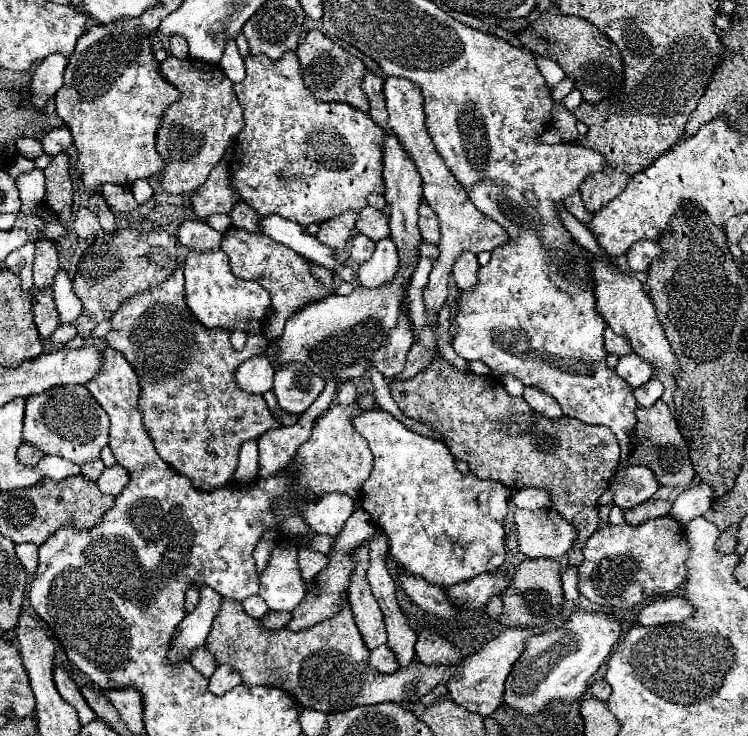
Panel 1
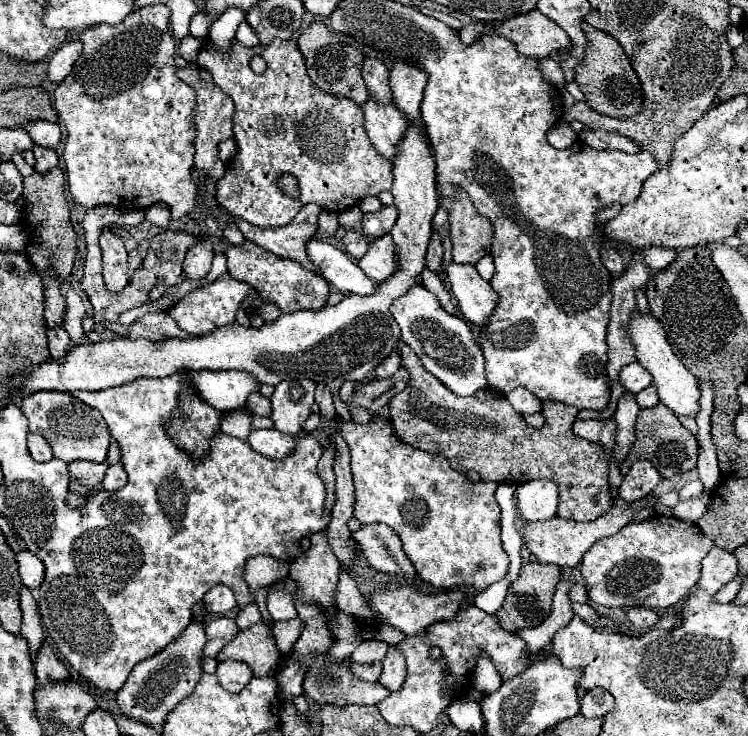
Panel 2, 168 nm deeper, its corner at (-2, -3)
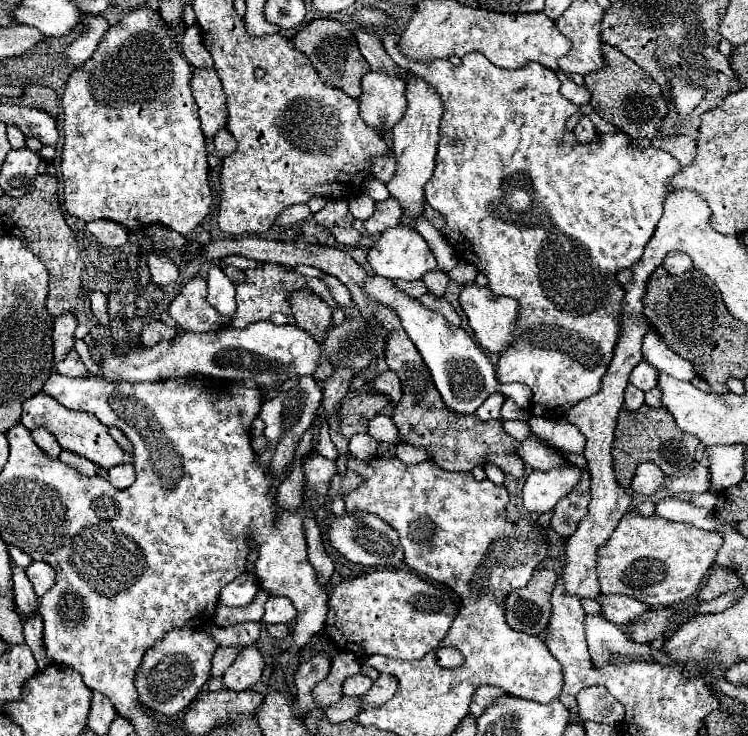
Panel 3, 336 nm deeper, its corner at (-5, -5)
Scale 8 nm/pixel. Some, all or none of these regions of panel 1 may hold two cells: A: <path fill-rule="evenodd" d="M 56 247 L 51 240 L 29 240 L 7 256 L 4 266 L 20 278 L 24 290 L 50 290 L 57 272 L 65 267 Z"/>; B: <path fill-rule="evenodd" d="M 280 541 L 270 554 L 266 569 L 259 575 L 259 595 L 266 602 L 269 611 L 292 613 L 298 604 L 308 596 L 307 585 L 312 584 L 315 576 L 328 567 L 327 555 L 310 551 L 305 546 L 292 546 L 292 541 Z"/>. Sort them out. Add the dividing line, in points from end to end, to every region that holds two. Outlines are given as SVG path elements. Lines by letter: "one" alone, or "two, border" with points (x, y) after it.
A: two, border (35, 241), (32, 260), (32, 285), (34, 288)
B: two, border (300, 546), (297, 564), (300, 577), (307, 584)

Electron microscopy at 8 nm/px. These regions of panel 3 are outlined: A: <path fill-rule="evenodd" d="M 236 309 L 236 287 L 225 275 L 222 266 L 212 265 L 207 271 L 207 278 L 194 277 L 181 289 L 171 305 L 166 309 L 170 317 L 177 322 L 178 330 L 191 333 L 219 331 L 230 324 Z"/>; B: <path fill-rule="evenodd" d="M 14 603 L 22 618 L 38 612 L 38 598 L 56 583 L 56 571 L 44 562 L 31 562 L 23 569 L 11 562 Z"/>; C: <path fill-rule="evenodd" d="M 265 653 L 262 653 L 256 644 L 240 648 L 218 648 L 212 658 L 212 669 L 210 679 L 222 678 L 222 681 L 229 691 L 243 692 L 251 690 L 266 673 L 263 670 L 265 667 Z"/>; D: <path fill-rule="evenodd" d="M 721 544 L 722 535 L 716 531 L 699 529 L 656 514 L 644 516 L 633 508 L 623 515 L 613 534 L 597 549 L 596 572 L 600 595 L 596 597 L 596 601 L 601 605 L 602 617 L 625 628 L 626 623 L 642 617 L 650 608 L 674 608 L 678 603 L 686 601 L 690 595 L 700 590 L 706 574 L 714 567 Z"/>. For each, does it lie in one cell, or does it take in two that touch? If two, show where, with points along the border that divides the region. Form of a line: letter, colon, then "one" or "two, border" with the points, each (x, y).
A: two, border (206, 279), (206, 300), (220, 314), (224, 325)
B: two, border (25, 569), (26, 576), (32, 584), (37, 598)
C: two, border (241, 648), (225, 669), (222, 677)
D: two, border (600, 593), (624, 593), (642, 601), (649, 608)

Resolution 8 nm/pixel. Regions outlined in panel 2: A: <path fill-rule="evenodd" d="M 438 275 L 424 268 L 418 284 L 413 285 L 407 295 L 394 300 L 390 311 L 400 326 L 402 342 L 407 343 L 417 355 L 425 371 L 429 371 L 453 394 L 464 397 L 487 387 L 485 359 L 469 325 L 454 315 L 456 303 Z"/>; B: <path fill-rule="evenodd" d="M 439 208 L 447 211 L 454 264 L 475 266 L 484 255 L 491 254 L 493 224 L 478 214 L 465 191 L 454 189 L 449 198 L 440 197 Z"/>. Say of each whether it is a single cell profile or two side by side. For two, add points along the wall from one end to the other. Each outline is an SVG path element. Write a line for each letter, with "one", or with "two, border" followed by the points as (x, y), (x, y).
A: two, border (418, 282), (423, 284), (437, 298), (439, 304), (447, 312), (453, 314)
B: one

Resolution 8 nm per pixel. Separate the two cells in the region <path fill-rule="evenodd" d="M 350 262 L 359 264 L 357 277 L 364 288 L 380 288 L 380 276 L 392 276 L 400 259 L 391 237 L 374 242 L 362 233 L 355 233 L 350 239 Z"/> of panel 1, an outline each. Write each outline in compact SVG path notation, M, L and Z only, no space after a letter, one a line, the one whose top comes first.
M355 233L350 239L350 262L356 262L356 264L362 264L366 260L369 260L374 253L375 242L370 240L368 236L362 233Z
M391 237L377 240L370 259L359 264L357 269L359 285L364 288L380 288L383 283L380 276L386 274L388 277L392 276L398 262L400 262L398 251Z

